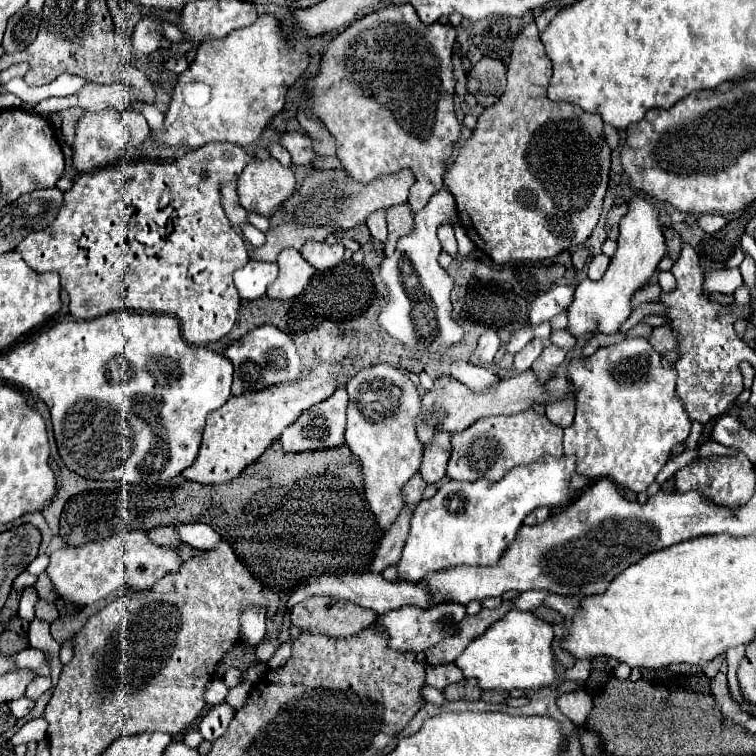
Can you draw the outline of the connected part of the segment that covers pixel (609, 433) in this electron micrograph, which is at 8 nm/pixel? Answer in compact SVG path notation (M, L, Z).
M629 337L621 343L615 343L615 345L609 345L609 347L601 347L595 355L587 357L587 359L581 359L581 361L571 361L569 363L569 377L571 377L571 383L577 387L577 413L575 413L575 421L565 429L565 455L575 455L579 457L579 465L577 465L577 473L589 477L589 479L611 479L613 483L617 485L623 485L623 487L629 487L631 491L635 493L641 493L641 491L647 491L647 487L655 481L655 475L661 471L661 467L667 463L667 459L671 457L671 449L677 445L677 443L685 443L685 439L689 437L689 429L691 429L691 421L687 417L687 413L683 411L683 405L675 393L675 381L677 381L677 373L673 367L669 365L663 365L661 361L661 355L653 349L653 345L643 339L643 337Z

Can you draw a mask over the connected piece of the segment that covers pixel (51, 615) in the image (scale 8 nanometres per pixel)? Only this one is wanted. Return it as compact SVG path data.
M39 601L39 603L35 605L35 613L37 613L39 619L49 621L49 623L53 623L53 621L59 617L57 607L55 607L53 603L47 603L47 601Z

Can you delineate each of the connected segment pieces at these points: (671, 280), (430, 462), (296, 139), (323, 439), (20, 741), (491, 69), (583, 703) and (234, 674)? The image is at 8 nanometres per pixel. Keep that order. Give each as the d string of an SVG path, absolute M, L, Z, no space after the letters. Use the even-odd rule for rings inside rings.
M671 271L659 273L659 285L661 285L661 289L663 289L665 293L673 293L673 291L677 289L677 281L675 281L675 277L671 275Z
M437 433L433 443L423 453L423 463L421 463L423 481L429 485L439 483L445 477L445 467L449 457L451 457L451 435Z
M285 133L281 137L281 145L291 153L293 165L307 165L315 159L315 151L311 147L311 139L303 133Z
M335 391L327 401L313 405L311 409L303 411L277 439L285 453L303 453L303 451L319 451L339 447L343 443L343 429L345 429L345 409L347 409L347 391Z
M41 717L41 719L33 719L33 721L27 721L13 737L11 737L11 745L27 745L31 741L37 741L39 739L45 739L45 733L47 733L47 721Z
M481 59L467 77L467 91L479 105L493 105L505 93L505 65L497 59Z
M585 689L569 691L557 699L557 705L565 717L569 717L575 725L581 727L593 709L593 697Z
M237 667L229 669L229 671L223 675L223 681L225 681L225 685L227 685L229 689L233 689L235 685L239 685L239 683L243 681L243 669L237 669Z

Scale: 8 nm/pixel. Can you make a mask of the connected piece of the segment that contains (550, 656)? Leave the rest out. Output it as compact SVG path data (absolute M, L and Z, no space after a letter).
M509 611L485 633L471 639L461 657L455 659L455 665L463 671L465 679L477 679L481 689L539 691L557 683L555 653L551 649L553 637L553 627L547 621L535 617L529 611Z

